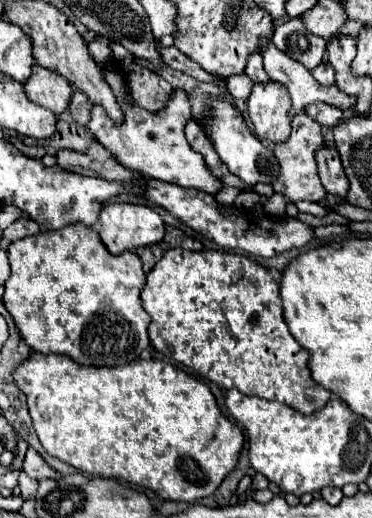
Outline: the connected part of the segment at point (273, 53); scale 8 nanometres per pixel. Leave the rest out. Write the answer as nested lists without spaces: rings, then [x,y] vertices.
[[[268,38],[260,40],[260,54],[262,54],[262,58],[264,58],[264,70],[266,70],[266,74],[268,74],[272,80],[284,84],[284,86],[288,88],[288,92],[290,92],[290,98],[292,98],[290,116],[296,116],[298,112],[302,112],[306,106],[310,106],[310,104],[314,104],[314,102],[332,104],[332,106],[336,106],[336,108],[340,108],[342,112],[348,112],[348,114],[350,114],[350,112],[352,112],[352,114],[356,112],[356,110],[354,110],[354,106],[356,106],[356,96],[348,96],[348,94],[340,92],[336,86],[320,86],[320,84],[316,84],[316,80],[312,78],[310,70],[306,70],[300,62],[292,60],[290,56],[286,56],[282,50],[278,50],[278,48],[272,44],[272,40],[268,40]]]

